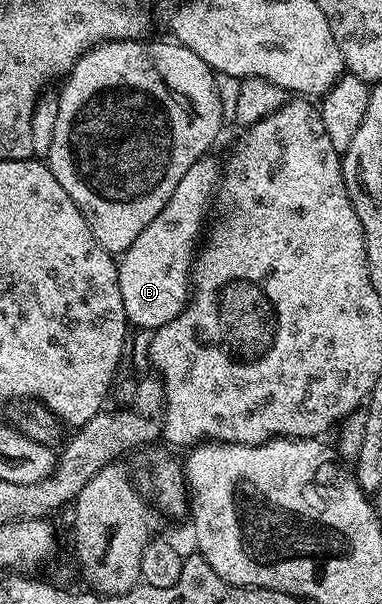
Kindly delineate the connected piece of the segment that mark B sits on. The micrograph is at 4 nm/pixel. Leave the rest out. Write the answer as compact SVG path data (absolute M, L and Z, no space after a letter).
M209 159L197 160L195 166L191 166L187 174L183 174L167 206L163 206L163 210L159 210L159 214L151 218L143 234L139 234L135 242L131 242L129 249L120 253L117 260L119 295L123 297L125 319L134 329L161 328L171 322L171 318L178 316L191 299L193 257L206 227L205 215L209 208L211 212L219 183L218 161L216 164Z

